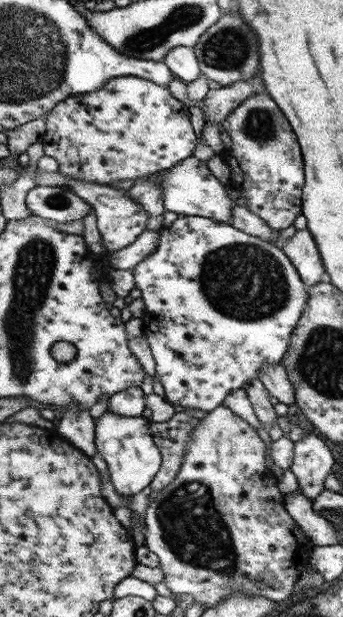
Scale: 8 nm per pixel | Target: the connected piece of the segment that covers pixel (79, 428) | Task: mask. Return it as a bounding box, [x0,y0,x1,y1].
[55,406,98,457]

